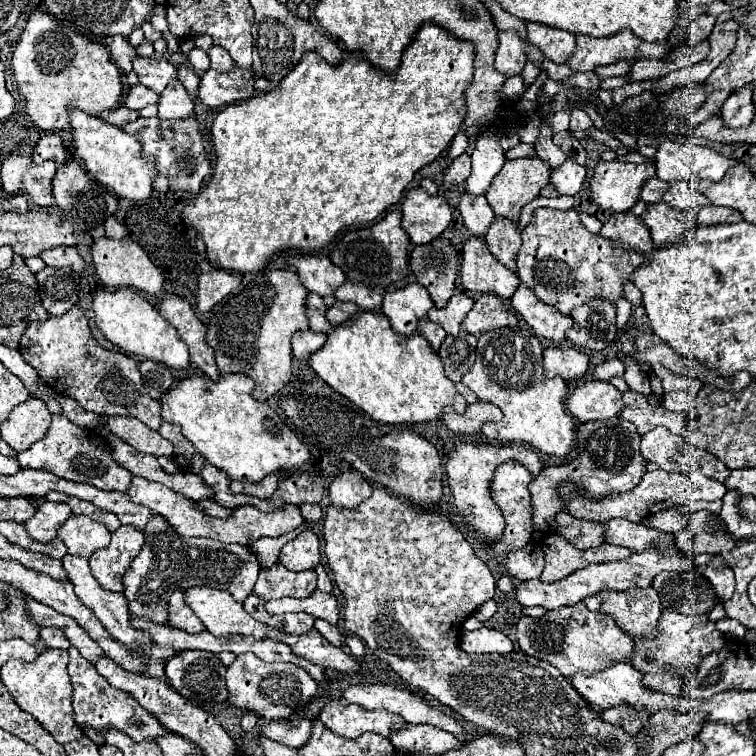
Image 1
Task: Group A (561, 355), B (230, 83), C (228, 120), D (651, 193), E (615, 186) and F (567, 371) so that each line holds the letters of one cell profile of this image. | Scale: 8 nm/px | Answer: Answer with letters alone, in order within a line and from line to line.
A F
B
C
D
E

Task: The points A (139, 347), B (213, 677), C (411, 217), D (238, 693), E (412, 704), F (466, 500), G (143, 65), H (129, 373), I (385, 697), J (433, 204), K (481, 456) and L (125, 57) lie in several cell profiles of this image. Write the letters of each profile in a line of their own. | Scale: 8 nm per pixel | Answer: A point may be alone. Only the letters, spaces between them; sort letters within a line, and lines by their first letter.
A
B
C J
D
E I
F K
G
H
L

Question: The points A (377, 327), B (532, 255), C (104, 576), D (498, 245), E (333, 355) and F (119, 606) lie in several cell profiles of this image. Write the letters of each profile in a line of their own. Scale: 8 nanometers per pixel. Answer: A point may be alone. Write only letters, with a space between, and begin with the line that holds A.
A E
B
C
D
F

